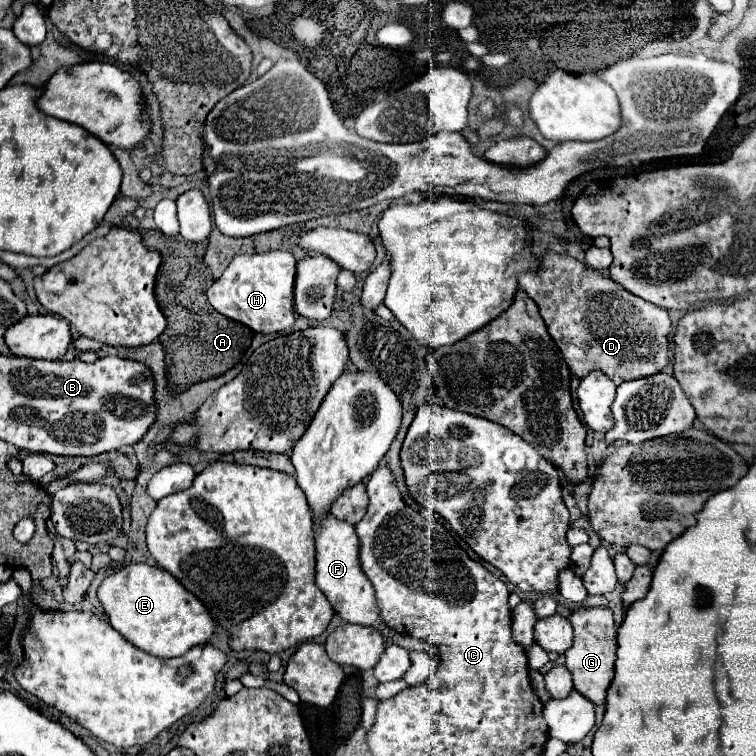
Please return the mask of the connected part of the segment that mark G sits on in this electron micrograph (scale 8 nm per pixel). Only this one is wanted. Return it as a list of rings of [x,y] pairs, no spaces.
[[[607,606],[587,608],[587,610],[573,612],[569,620],[575,630],[575,640],[573,640],[573,646],[565,652],[565,666],[573,674],[575,690],[597,706],[605,704],[607,688],[611,686],[611,680],[613,680],[613,664],[615,664],[615,648],[617,648],[613,612]]]

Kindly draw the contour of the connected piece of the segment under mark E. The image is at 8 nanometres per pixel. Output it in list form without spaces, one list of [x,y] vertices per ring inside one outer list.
[[[129,564],[119,572],[107,576],[97,588],[97,596],[103,604],[109,624],[125,640],[151,656],[181,656],[189,648],[205,644],[215,630],[207,608],[203,608],[203,604],[163,568]]]

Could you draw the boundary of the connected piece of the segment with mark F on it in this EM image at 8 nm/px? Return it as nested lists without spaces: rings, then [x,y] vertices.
[[[327,512],[321,524],[315,526],[315,542],[317,542],[317,586],[325,592],[335,612],[345,622],[373,626],[383,636],[395,634],[391,628],[385,628],[385,624],[381,624],[381,618],[377,616],[377,602],[373,600],[373,586],[369,578],[365,576],[365,572],[361,570],[361,562],[359,562],[359,536],[355,532],[355,526]]]

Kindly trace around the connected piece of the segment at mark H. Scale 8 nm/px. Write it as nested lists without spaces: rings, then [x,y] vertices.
[[[285,250],[235,256],[231,264],[225,268],[223,276],[211,284],[211,288],[207,290],[207,298],[219,314],[235,322],[241,322],[255,332],[261,334],[285,332],[295,322],[293,312],[295,264],[297,260],[293,258],[293,254]]]

